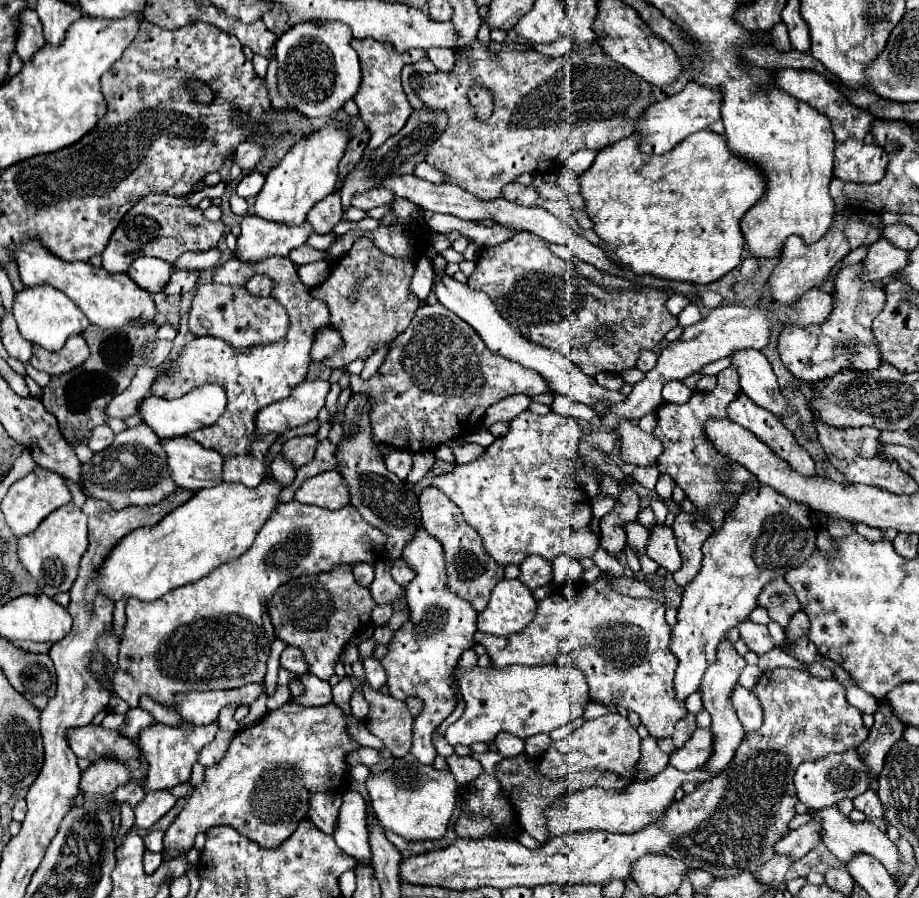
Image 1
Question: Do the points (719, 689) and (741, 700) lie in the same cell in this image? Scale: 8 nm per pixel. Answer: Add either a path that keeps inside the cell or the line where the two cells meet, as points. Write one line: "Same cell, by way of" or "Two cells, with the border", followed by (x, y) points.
Two cells, with the border (737, 685), (733, 687), (729, 695), (729, 701), (747, 733)

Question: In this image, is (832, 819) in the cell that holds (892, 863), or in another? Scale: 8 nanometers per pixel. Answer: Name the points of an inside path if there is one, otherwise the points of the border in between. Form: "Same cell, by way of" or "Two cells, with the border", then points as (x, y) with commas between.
Same cell, by way of (859, 840)

